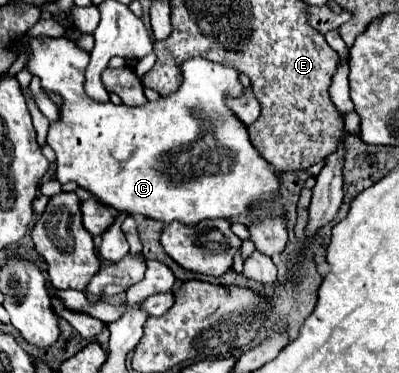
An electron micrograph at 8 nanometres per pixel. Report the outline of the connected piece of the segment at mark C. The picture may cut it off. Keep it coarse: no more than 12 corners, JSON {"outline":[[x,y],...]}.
{"outline":[[30,38],[62,98],[56,180],[164,224],[230,220],[276,172],[226,106],[236,68],[180,64],[142,106],[86,94],[90,54]]}

